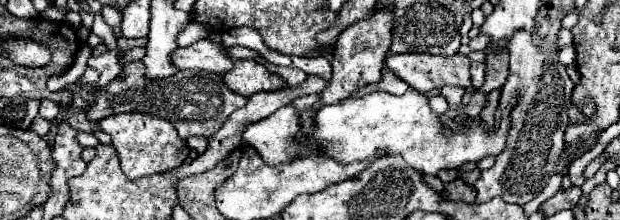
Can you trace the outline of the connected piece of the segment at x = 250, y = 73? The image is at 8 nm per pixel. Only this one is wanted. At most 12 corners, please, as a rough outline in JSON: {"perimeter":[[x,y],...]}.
{"perimeter":[[236,59],[224,73],[234,93],[250,97],[286,85],[264,65]]}

